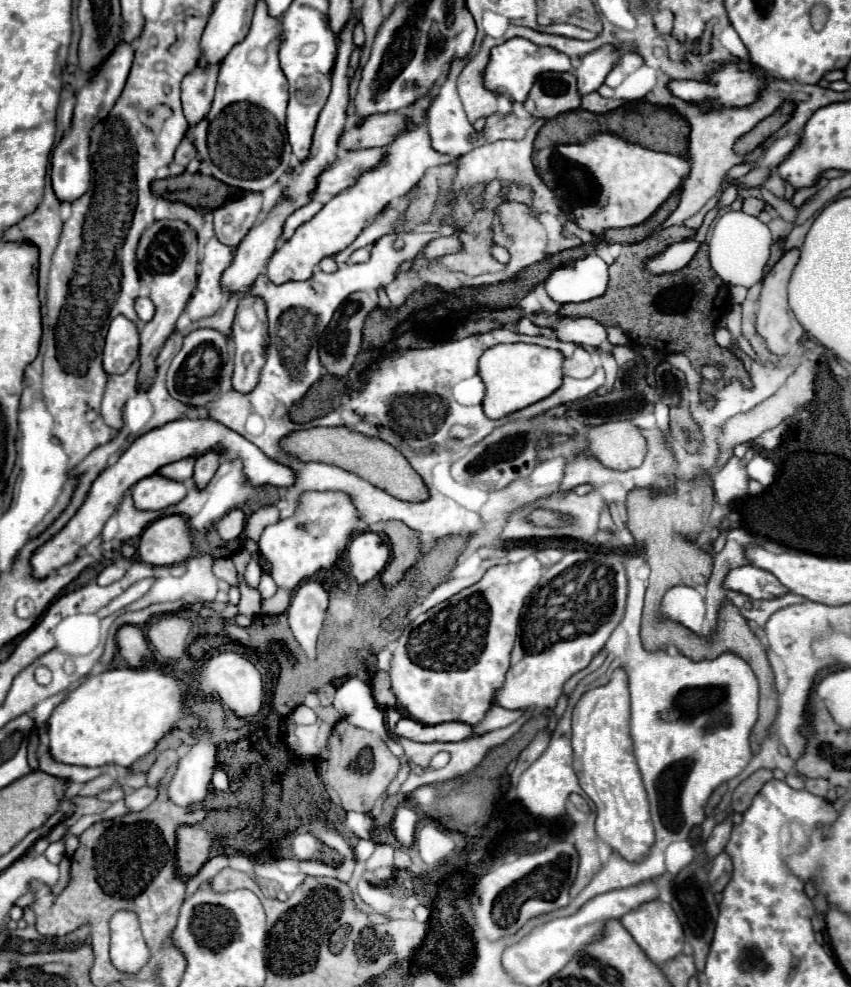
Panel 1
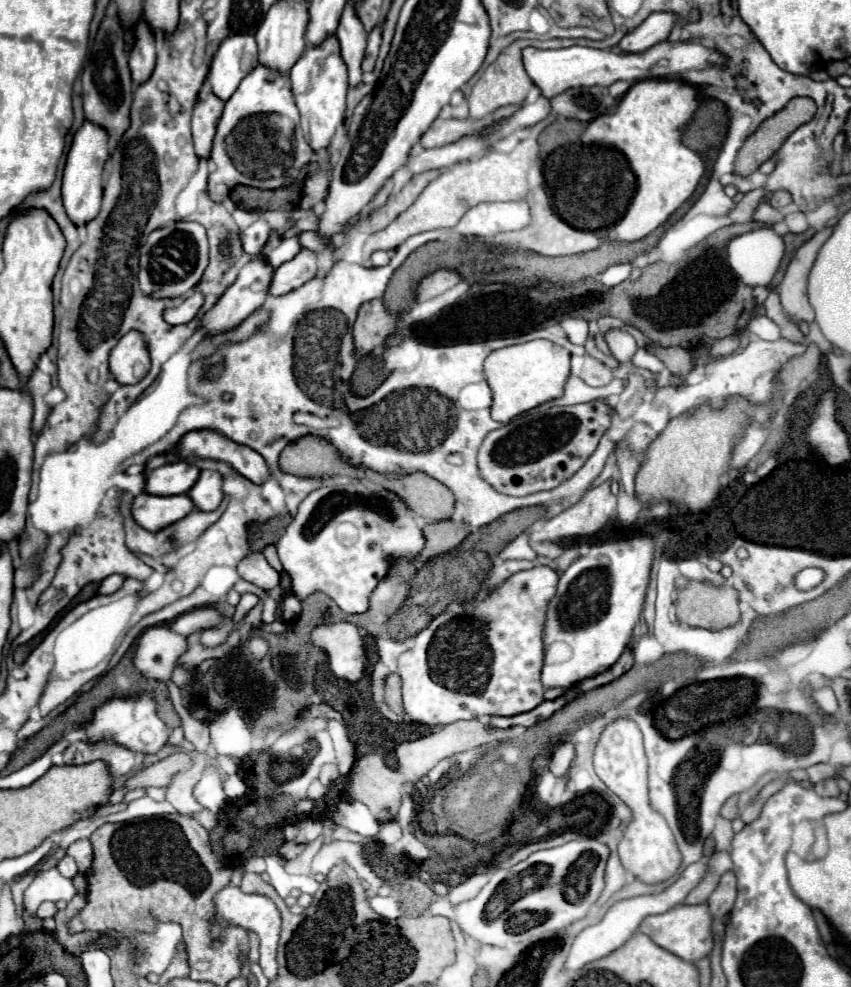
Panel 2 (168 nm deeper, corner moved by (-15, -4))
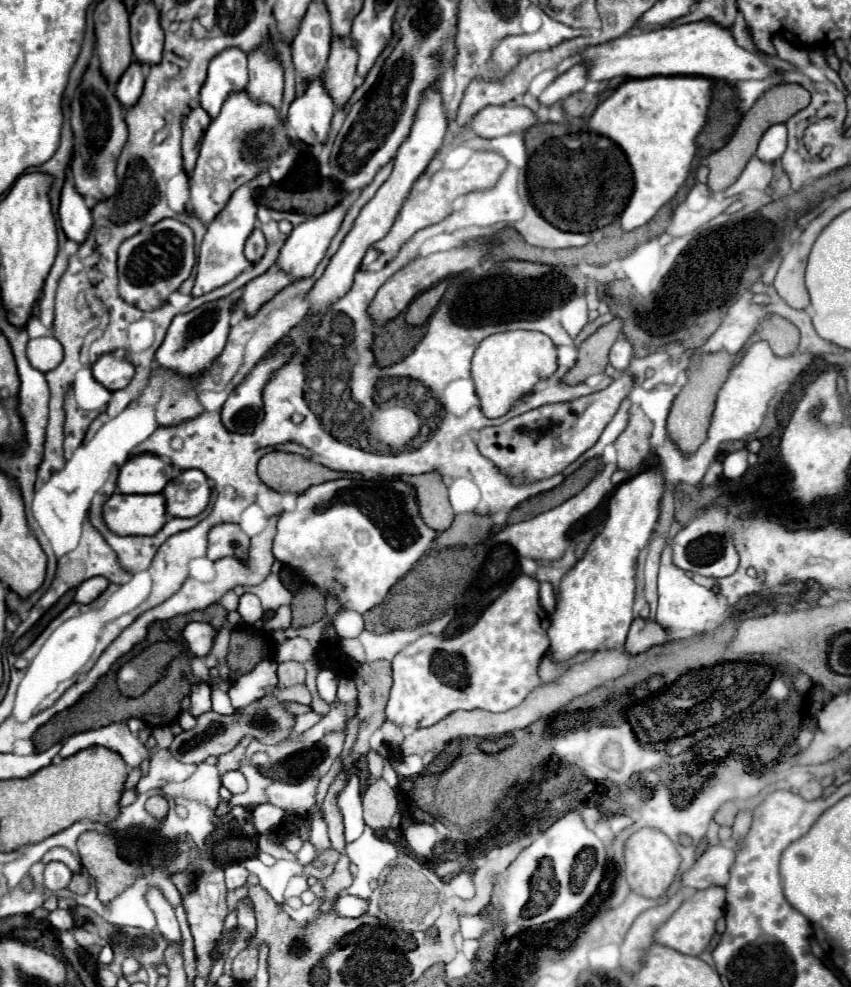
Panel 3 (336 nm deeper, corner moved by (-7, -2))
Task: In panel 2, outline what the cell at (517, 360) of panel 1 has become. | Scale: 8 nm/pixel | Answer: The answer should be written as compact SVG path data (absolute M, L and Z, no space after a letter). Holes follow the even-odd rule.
M532 340L526 344L506 346L494 350L484 362L484 374L492 388L492 418L496 422L510 422L514 416L528 412L544 402L556 400L564 394L570 376L570 352L550 340Z

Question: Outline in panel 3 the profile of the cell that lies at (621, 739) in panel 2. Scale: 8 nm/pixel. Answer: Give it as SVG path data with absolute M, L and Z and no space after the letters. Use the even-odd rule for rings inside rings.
M642 828L628 838L624 854L626 854L626 878L628 878L630 888L644 898L652 898L652 900L664 898L668 892L668 886L674 882L680 862L682 862L678 848L672 844L672 840L666 834L662 834L660 830Z

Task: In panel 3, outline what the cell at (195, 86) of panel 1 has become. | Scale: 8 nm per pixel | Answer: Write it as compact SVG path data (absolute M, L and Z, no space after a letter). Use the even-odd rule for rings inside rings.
M194 108L182 124L182 160L184 160L184 170L186 174L192 174L196 158L198 158L198 150L200 150L200 140L206 132L210 124L210 116L202 110L202 108Z

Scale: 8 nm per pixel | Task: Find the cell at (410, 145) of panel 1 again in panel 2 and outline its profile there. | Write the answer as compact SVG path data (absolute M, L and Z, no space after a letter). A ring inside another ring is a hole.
M302 248L300 254L296 254L292 260L284 262L280 268L276 268L272 284L270 284L270 294L272 296L282 296L288 294L302 284L310 282L318 272L318 256L316 252Z

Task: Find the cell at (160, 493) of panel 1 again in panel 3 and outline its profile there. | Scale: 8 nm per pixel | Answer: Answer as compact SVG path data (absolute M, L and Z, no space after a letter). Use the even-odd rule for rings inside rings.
M112 494L104 504L104 522L116 536L152 536L166 524L162 494Z

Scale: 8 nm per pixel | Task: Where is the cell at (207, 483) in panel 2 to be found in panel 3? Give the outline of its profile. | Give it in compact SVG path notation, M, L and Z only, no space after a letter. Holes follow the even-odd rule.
M182 470L172 478L162 490L166 500L168 516L172 518L192 518L198 516L210 500L208 478L200 470Z

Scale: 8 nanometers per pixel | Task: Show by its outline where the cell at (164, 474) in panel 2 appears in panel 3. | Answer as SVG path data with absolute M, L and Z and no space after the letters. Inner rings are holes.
M138 454L120 468L118 490L122 494L158 494L174 474L174 468L160 456Z

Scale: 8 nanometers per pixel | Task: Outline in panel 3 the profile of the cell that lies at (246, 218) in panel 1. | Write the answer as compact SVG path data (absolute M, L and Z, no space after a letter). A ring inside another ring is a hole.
M256 228L256 230L250 234L250 238L246 240L246 250L244 250L244 254L246 254L246 258L250 260L250 264L256 264L256 262L262 260L264 252L266 252L266 238L264 238L262 230Z

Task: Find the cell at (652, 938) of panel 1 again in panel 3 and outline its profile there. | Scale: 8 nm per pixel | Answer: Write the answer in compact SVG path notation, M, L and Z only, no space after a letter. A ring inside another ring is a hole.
M706 888L706 890L698 890L694 900L684 902L672 916L670 920L658 928L658 932L654 934L658 944L664 944L668 948L674 948L682 954L700 956L708 944L712 934L716 932L716 920L724 916L724 904L726 904L726 892L724 888Z

